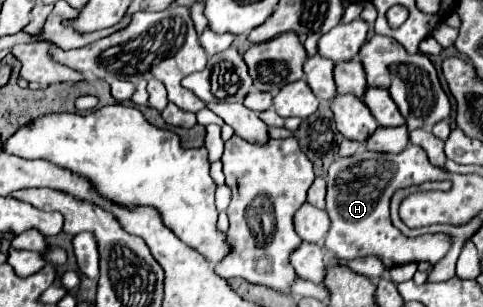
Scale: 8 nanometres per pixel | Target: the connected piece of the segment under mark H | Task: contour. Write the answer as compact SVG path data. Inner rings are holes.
M407 145L401 153L371 153L371 151L357 151L353 157L345 157L345 159L337 159L333 161L333 165L329 167L329 175L327 175L327 215L331 219L331 229L325 237L325 249L329 249L337 259L357 259L361 255L377 255L377 259L381 259L385 263L387 269L395 267L395 265L403 265L403 263L421 263L427 261L431 265L439 263L451 247L451 239L445 233L427 233L427 235L419 235L419 237L405 237L397 227L393 227L391 219L389 219L389 199L391 195L401 189L401 187L409 187L409 185L419 185L423 181L445 181L449 179L449 171L433 167L425 155L425 151L417 145Z

